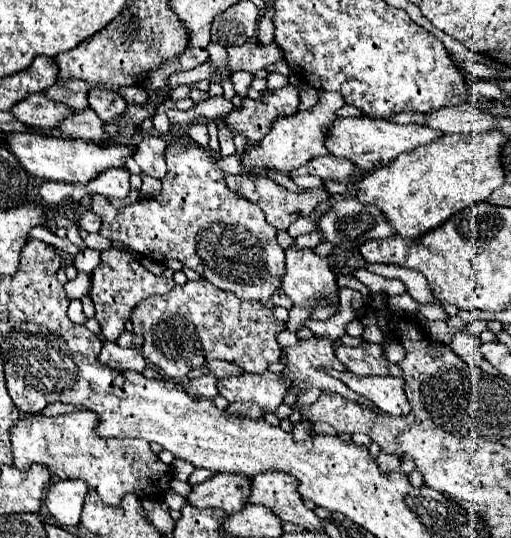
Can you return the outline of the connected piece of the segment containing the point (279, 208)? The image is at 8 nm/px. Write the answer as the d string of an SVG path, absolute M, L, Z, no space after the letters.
M226 174L226 184L228 188L232 188L234 192L240 192L246 200L254 202L266 216L266 220L276 228L276 230L288 230L288 226L302 218L302 216L310 216L312 210L328 200L328 192L324 188L312 188L306 190L304 194L294 194L290 190L286 190L284 186L280 186L278 182L270 180L270 178L260 178L260 176L248 176L248 174Z

